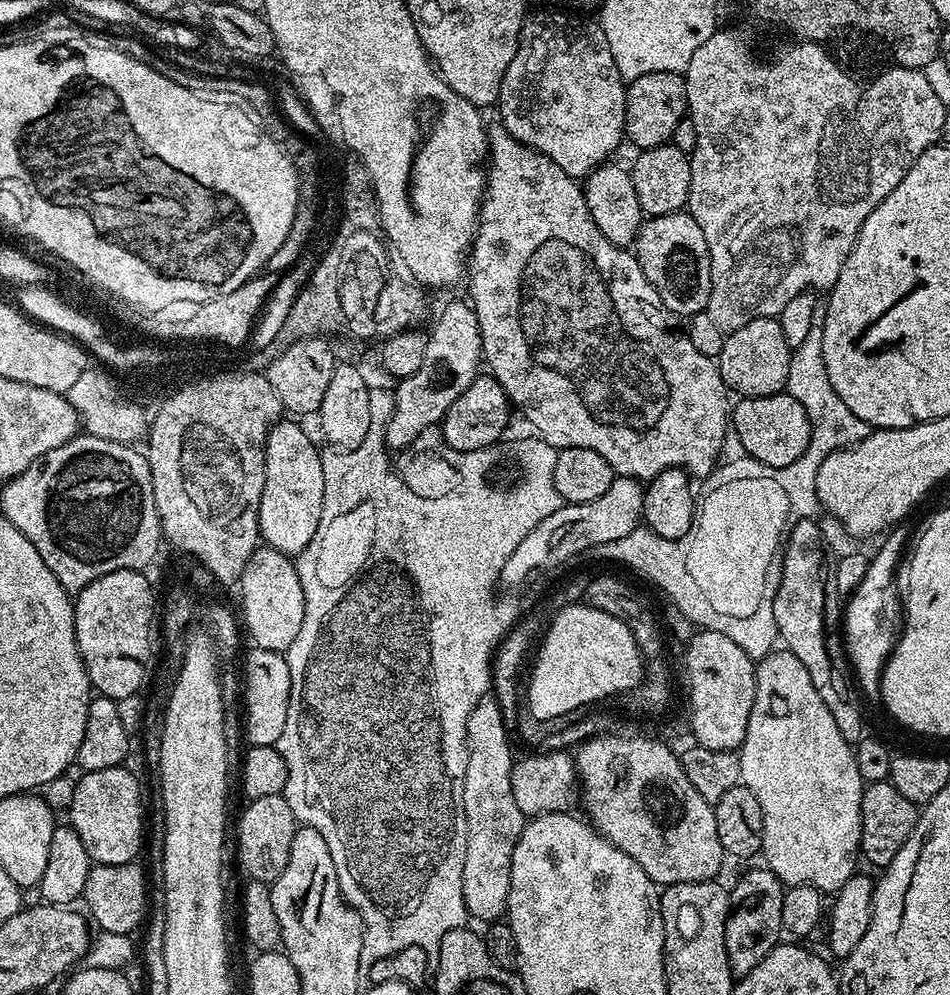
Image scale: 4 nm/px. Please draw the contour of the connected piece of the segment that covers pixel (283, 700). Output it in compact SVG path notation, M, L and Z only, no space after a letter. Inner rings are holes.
M255 646L249 647L248 657L244 660L242 671L242 711L243 735L252 746L275 746L278 738L282 738L282 726L286 726L286 710L292 695L290 694L290 666L287 655L274 650L262 650Z

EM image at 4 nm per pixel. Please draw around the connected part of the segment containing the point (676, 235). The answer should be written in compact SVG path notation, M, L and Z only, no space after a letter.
M686 210L665 216L647 217L640 225L634 241L634 255L642 266L642 274L658 290L662 302L677 318L703 312L710 298L710 250L702 226Z

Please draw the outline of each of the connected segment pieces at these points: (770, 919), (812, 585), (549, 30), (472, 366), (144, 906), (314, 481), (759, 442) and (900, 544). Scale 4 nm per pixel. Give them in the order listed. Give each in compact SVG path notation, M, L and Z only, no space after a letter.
M767 866L752 868L736 885L731 885L731 908L726 922L726 954L733 977L750 974L770 950L782 940L782 898L785 885Z
M812 518L797 520L787 533L782 563L778 568L778 583L772 594L776 634L786 651L794 654L794 658L810 670L810 682L814 682L818 694L822 694L822 702L830 706L830 714L834 714L838 730L842 730L849 742L855 742L862 736L860 712L844 701L843 694L832 681L832 656L828 653L828 640L824 637L824 576L820 573L820 559L824 552L820 549L820 528L816 522Z
M567 11L536 12L527 17L520 31L514 62L506 66L500 87L499 119L519 144L550 158L573 178L587 177L593 166L607 161L620 140L625 139L626 81L610 54L610 42L595 19L583 20L583 15L567 16Z
M467 299L450 301L441 310L427 338L422 367L394 388L394 411L384 427L384 442L392 450L410 447L431 424L439 425L458 394L474 382L482 368L480 327L476 310Z
M140 862L130 864L93 864L86 874L86 886L82 897L83 907L93 925L100 932L132 936L135 928L145 923L150 912L148 900L148 876L145 865Z
M277 420L264 443L264 489L258 510L263 543L287 556L299 556L318 530L323 497L322 452L294 421Z
M787 391L773 396L746 396L735 401L730 412L730 428L740 439L751 459L771 468L790 466L804 456L806 446L812 437L812 420L801 400L795 400Z
M906 522L895 525L888 533L880 550L871 557L866 577L847 599L844 614L844 642L848 658L858 678L860 688L867 700L877 703L880 700L880 677L894 646L894 632L886 624L886 600L893 589L896 571L903 554L912 538Z

